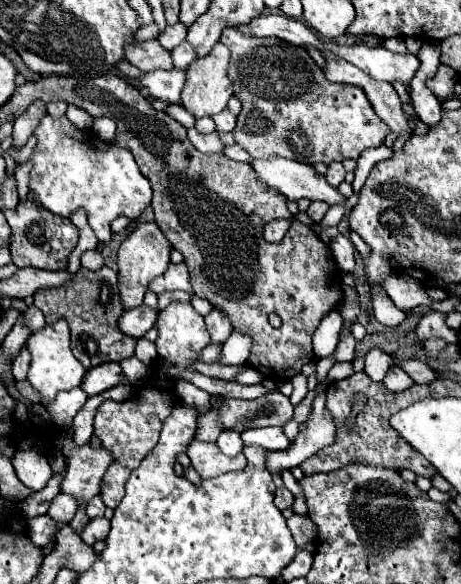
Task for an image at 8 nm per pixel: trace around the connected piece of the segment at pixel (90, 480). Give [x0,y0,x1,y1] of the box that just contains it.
[55,427,113,533]

